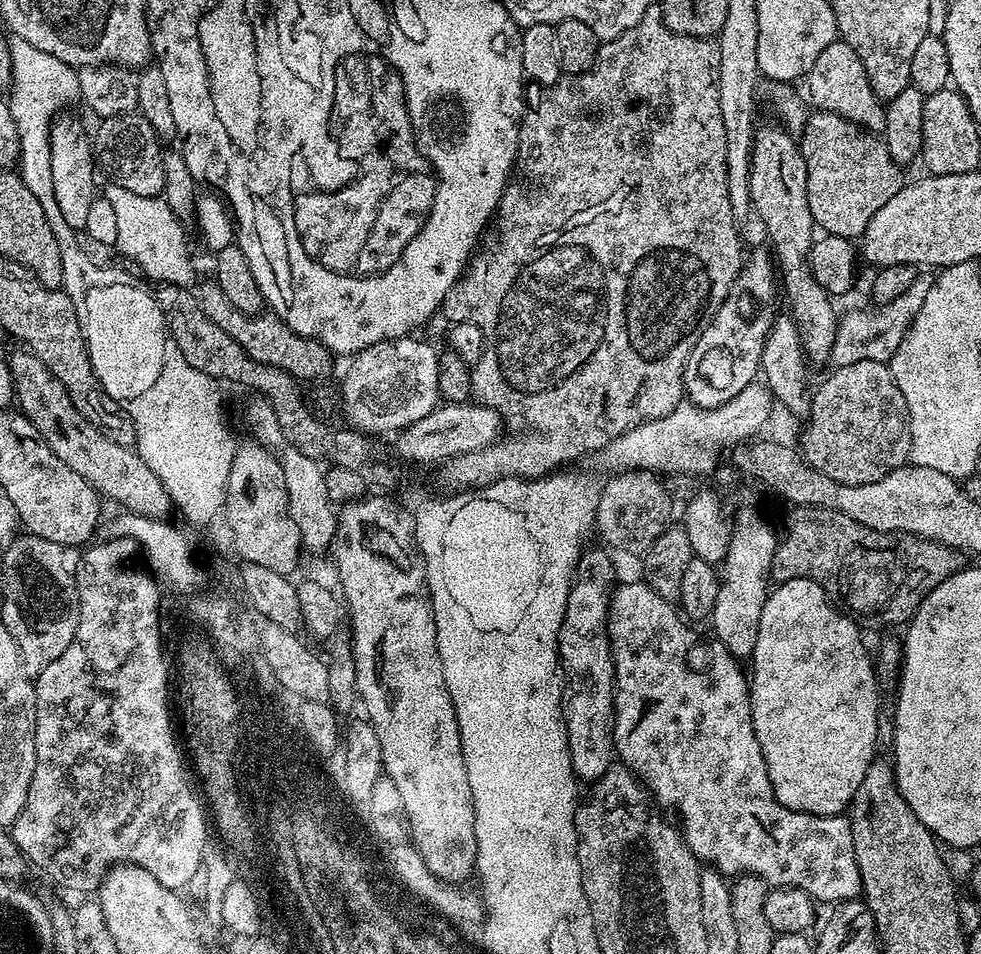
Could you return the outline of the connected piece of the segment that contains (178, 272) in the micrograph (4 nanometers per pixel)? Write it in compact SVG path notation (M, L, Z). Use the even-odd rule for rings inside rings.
M113 183L107 187L105 192L103 189L102 196L110 202L110 206L114 206L114 215L118 221L115 247L120 248L122 255L129 256L150 279L157 280L157 285L189 287L191 280L197 279L196 268L188 253L188 240L184 237L185 225L176 217L174 210L170 210L170 206L160 196L133 194Z

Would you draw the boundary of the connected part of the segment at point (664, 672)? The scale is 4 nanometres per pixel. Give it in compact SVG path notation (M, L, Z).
M643 582L624 584L621 588L619 585L608 601L608 637L612 643L612 661L616 675L616 689L612 691L612 743L619 763L632 771L654 797L657 805L663 806L665 809L673 808L684 819L682 831L690 850L695 854L697 860L715 868L721 875L727 878L745 874L760 876L769 886L806 890L806 894L810 894L817 902L857 899L861 895L862 878L858 874L851 819L844 814L819 816L809 812L790 810L786 806L782 806L782 802L778 802L772 789L770 774L766 770L766 758L762 758L762 750L758 746L758 738L754 734L752 703L748 697L750 680L745 669L744 672L740 669L741 661L732 656L721 640L715 638L703 640L694 629L687 628L687 626L692 627L686 623L685 617L669 601L663 600L649 584Z

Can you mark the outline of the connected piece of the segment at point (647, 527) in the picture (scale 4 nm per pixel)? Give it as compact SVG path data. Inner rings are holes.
M624 470L613 480L608 480L598 492L595 531L605 540L609 549L617 548L620 552L643 554L669 527L672 516L672 500L664 489L659 475L647 470Z

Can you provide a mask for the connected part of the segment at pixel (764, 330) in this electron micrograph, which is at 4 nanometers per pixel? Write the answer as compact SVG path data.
M753 247L747 253L746 259L740 265L740 273L736 276L732 289L722 302L722 306L714 313L711 321L704 327L698 342L693 346L692 353L688 356L688 365L684 367L684 394L687 403L696 404L699 408L717 408L730 398L734 398L748 384L757 379L760 372L760 359L768 331L772 329L774 312L771 312L772 303L778 296L778 272L774 267L774 256L767 247Z

